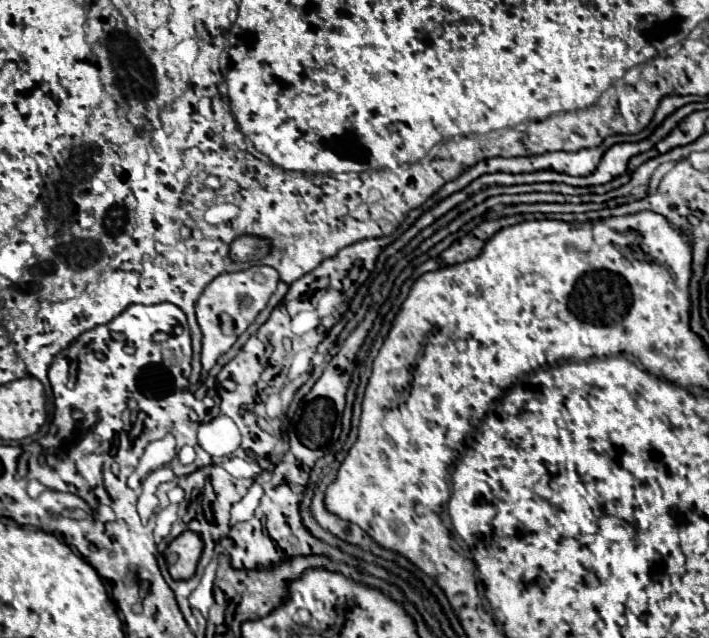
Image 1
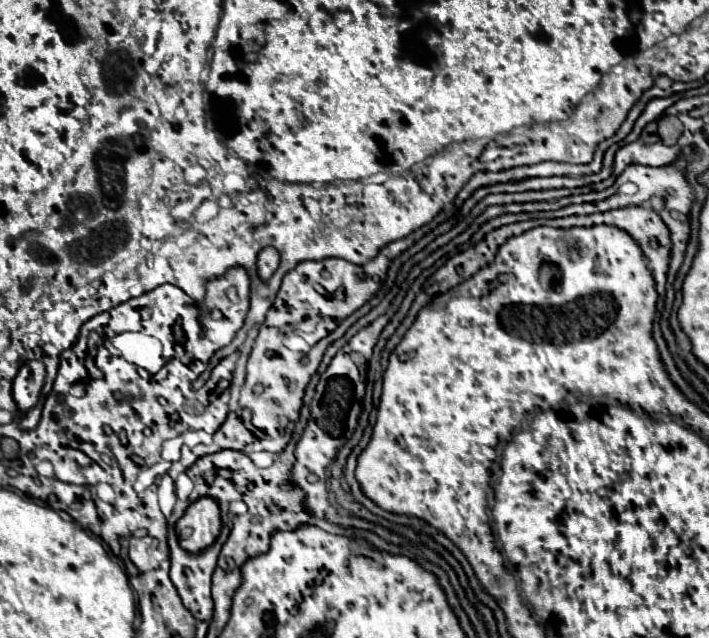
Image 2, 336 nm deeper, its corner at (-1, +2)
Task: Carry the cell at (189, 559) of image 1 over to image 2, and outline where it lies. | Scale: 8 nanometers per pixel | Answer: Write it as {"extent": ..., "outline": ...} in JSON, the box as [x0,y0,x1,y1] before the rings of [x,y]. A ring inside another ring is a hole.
{"extent":[176,498,220,554],"outline":[[[200,498],[190,504],[176,524],[176,534],[182,550],[190,554],[204,552],[220,534],[218,504],[212,498]]]}

